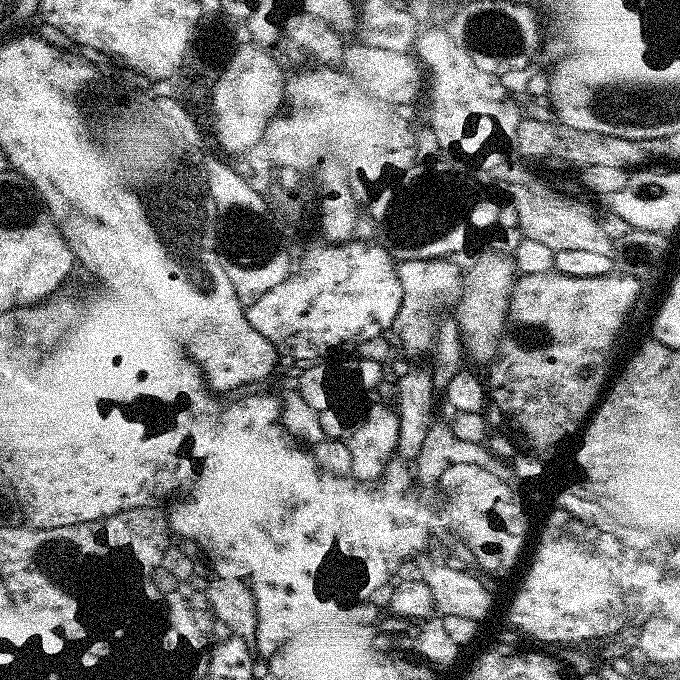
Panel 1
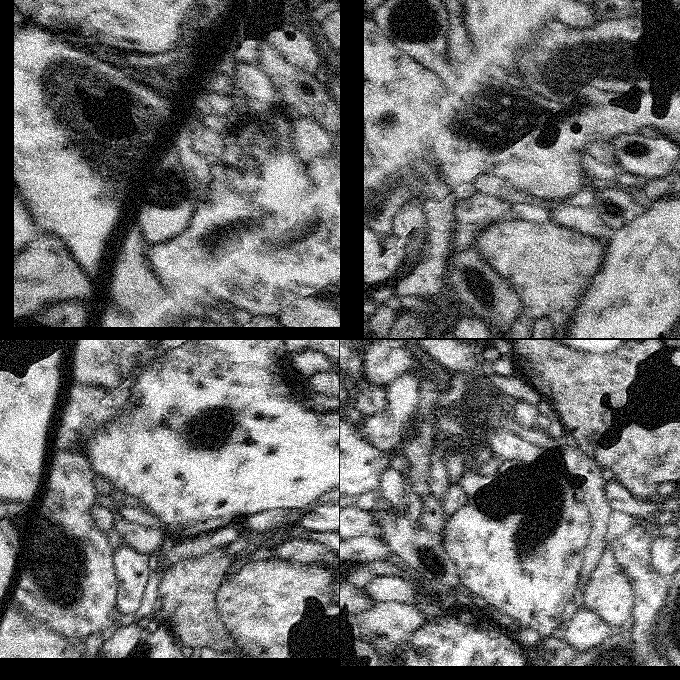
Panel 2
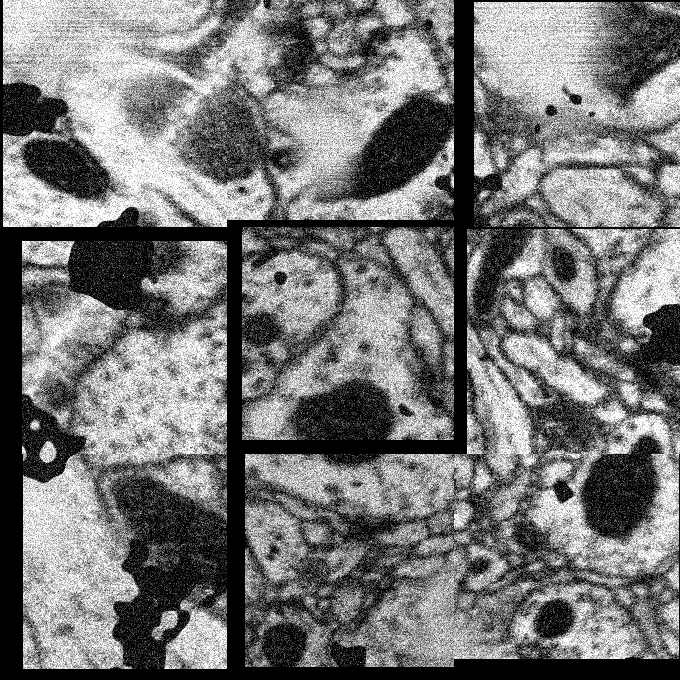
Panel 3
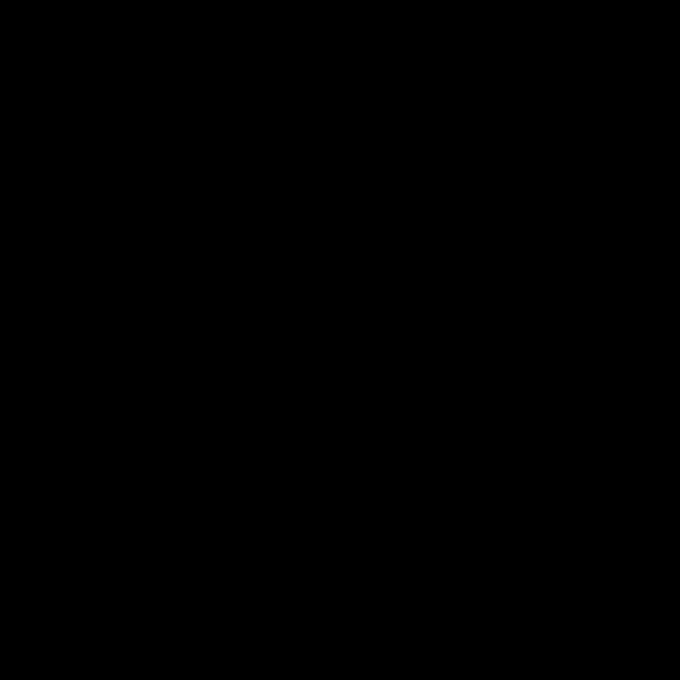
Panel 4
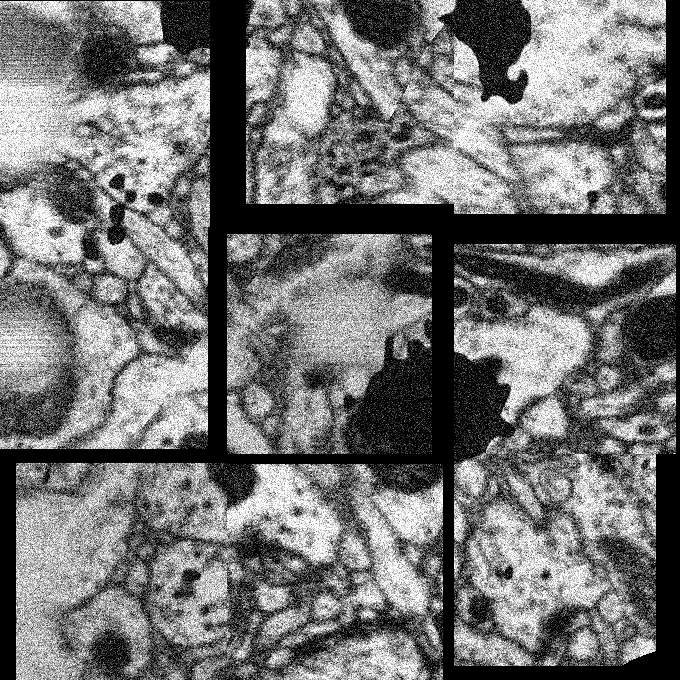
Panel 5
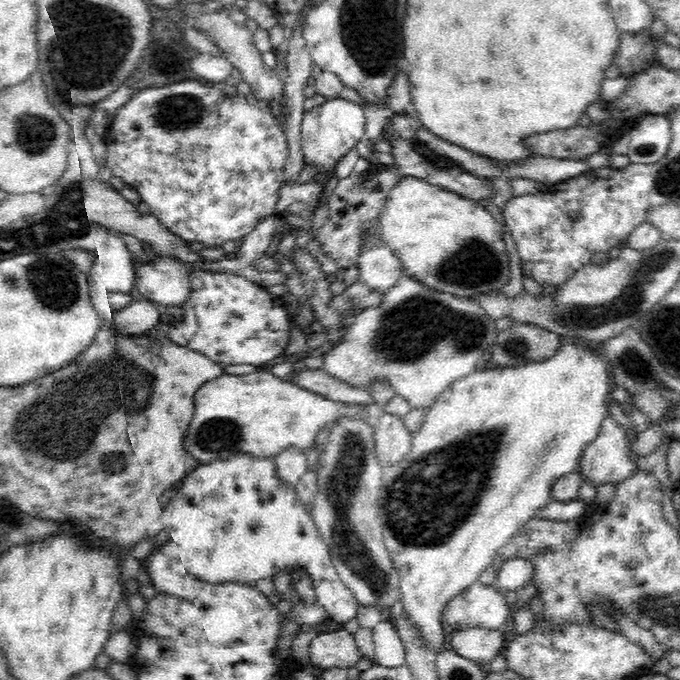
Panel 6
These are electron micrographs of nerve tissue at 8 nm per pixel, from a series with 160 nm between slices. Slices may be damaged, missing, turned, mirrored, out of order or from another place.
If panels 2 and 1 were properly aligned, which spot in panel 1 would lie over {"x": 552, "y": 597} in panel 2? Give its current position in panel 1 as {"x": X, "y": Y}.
{"x": 617, "y": 628}

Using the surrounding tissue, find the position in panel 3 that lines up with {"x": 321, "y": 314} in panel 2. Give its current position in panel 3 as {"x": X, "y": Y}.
{"x": 417, "y": 253}

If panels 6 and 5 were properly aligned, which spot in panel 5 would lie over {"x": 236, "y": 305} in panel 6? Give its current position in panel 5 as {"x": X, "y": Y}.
{"x": 177, "y": 281}

